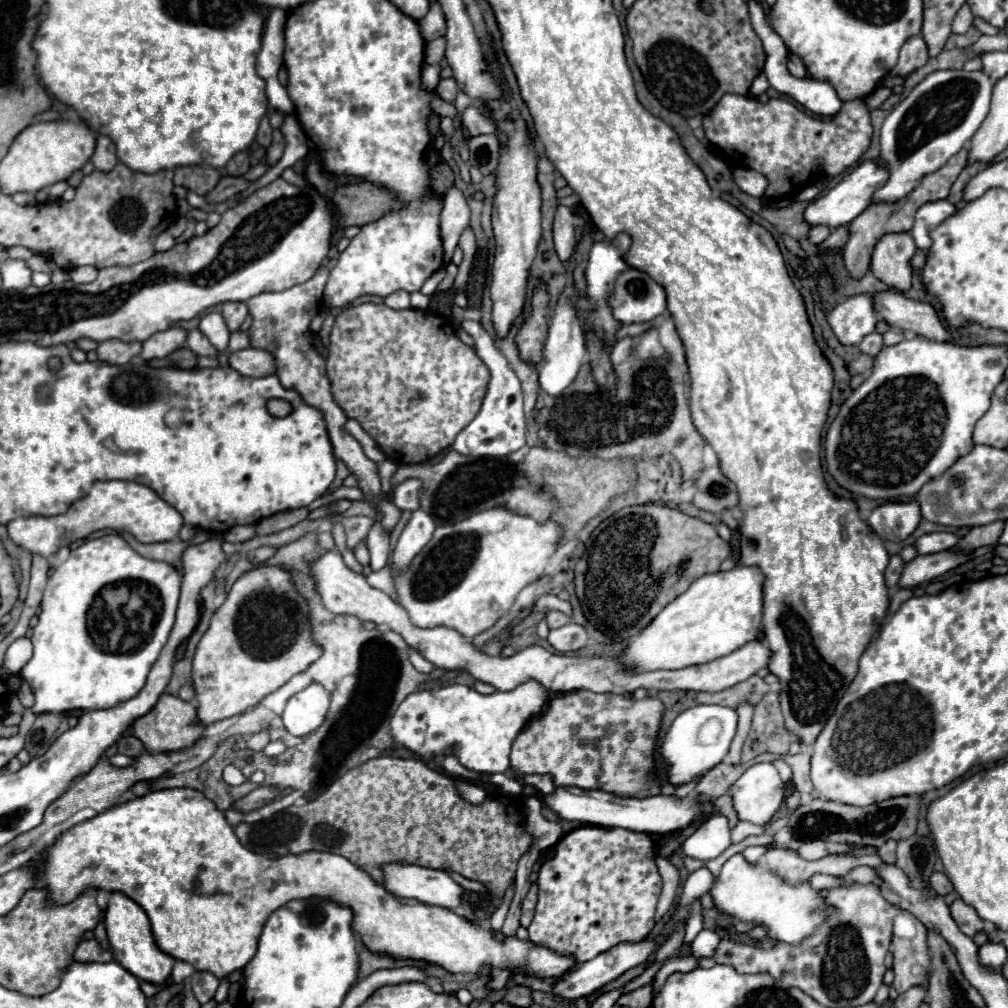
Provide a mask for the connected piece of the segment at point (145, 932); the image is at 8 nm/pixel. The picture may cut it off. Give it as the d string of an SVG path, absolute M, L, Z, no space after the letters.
M112 892L110 902L108 902L108 910L104 914L104 924L106 924L108 942L112 946L114 960L120 966L124 966L128 972L132 972L132 976L146 980L146 982L152 982L156 986L162 986L170 980L170 974L172 974L176 960L156 946L154 936L150 932L148 916L134 900L130 900L128 896L124 896L120 892Z

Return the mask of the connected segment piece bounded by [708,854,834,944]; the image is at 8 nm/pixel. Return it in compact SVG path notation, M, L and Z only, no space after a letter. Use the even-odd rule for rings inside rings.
M734 854L714 878L708 894L714 900L714 908L720 914L732 916L740 922L754 922L756 926L768 928L768 940L800 944L812 936L812 932L824 924L824 920L834 912L832 906L826 906L826 898L810 886L810 882L788 884L782 876L772 872L766 864L750 864L742 854Z

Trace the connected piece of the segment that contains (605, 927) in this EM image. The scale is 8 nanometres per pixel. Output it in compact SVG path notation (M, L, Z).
M580 826L564 834L564 838L556 844L554 858L546 860L538 872L538 904L534 920L528 926L530 940L560 954L574 954L580 964L588 962L620 942L638 942L646 938L654 928L660 892L662 878L656 866L654 842L648 834L624 828Z

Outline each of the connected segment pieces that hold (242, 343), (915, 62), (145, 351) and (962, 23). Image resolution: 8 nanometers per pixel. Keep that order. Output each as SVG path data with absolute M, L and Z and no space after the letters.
M232 332L230 336L230 346L228 350L230 352L236 352L236 350L242 350L242 348L248 348L248 334L246 332Z
M914 36L902 46L898 62L890 70L890 74L892 76L908 76L910 72L922 68L926 62L928 62L928 48L924 44L924 38L922 36Z
M168 328L164 332L158 332L158 334L150 336L146 342L142 342L140 358L146 362L154 360L154 358L164 358L170 352L182 348L184 340L186 340L186 330L182 330L182 328Z
M964 4L964 6L958 10L956 18L954 18L952 30L954 30L956 34L964 34L964 32L966 32L966 30L972 26L972 22L974 22L974 16L972 16L972 12L970 12L968 4Z

